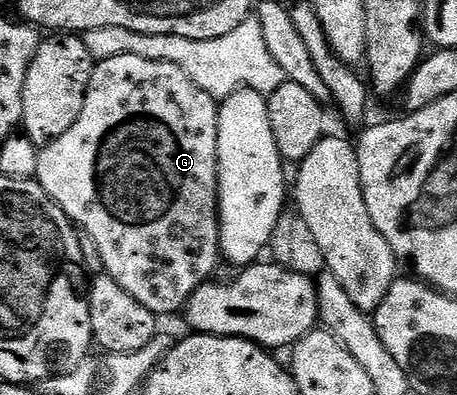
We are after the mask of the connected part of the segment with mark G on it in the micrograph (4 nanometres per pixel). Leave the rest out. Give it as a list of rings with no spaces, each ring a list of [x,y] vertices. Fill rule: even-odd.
[[[124,55],[124,56],[123,56],[123,57],[111,57],[111,58],[110,58],[110,59],[102,59],[102,60],[100,60],[100,62],[98,62],[98,63],[97,63],[97,64],[96,64],[96,66],[94,66],[94,68],[93,68],[93,76],[92,76],[92,77],[91,77],[91,81],[90,81],[90,82],[89,82],[89,88],[88,88],[88,89],[87,89],[87,93],[86,93],[86,94],[85,94],[85,104],[84,104],[84,105],[83,105],[83,113],[79,113],[79,121],[75,121],[75,125],[71,125],[71,129],[67,129],[67,133],[63,133],[63,137],[59,137],[59,138],[58,138],[58,139],[56,139],[56,140],[55,140],[55,141],[51,141],[51,142],[50,142],[50,143],[46,143],[46,144],[44,144],[44,146],[42,146],[42,147],[41,147],[41,148],[40,148],[40,150],[38,150],[38,153],[37,153],[37,156],[38,156],[38,157],[39,157],[39,169],[38,169],[38,170],[37,170],[37,174],[36,174],[36,176],[35,176],[35,178],[36,178],[36,180],[37,180],[37,182],[38,182],[38,183],[40,183],[40,185],[41,185],[41,187],[42,187],[42,189],[44,189],[44,190],[45,190],[45,191],[46,191],[46,193],[47,193],[47,194],[48,194],[48,195],[50,195],[50,197],[52,197],[52,198],[53,198],[53,199],[54,199],[54,201],[56,201],[56,202],[57,202],[57,204],[58,204],[58,205],[60,205],[60,207],[61,207],[61,208],[62,208],[62,209],[63,209],[63,213],[64,213],[64,214],[65,214],[65,216],[66,216],[66,217],[68,217],[68,218],[69,218],[69,221],[70,221],[70,223],[72,223],[72,224],[74,224],[74,225],[76,225],[76,226],[77,226],[77,227],[78,227],[78,228],[80,228],[80,230],[81,230],[81,231],[82,231],[82,232],[84,232],[84,234],[87,234],[87,235],[89,235],[89,236],[90,236],[90,237],[91,237],[91,241],[95,241],[95,245],[96,245],[96,246],[97,246],[97,248],[98,248],[98,249],[99,249],[99,257],[100,257],[100,258],[101,258],[101,266],[102,266],[102,268],[103,268],[103,271],[104,271],[104,274],[106,274],[106,275],[109,275],[109,276],[111,276],[111,278],[113,278],[113,279],[114,279],[114,280],[115,280],[115,281],[116,281],[116,282],[117,282],[117,283],[118,283],[118,284],[119,284],[119,285],[123,285],[123,289],[127,289],[127,293],[131,293],[131,297],[135,297],[135,301],[139,301],[139,305],[143,305],[143,306],[144,306],[144,307],[145,307],[145,308],[146,308],[146,309],[147,309],[147,310],[149,310],[149,312],[150,312],[150,313],[151,313],[151,314],[153,314],[153,315],[155,315],[155,316],[158,316],[158,317],[164,317],[164,315],[173,315],[173,314],[175,314],[175,313],[176,313],[176,311],[177,311],[177,314],[178,314],[178,312],[180,312],[180,311],[181,311],[181,310],[182,310],[182,308],[184,308],[184,306],[185,306],[185,303],[186,303],[186,302],[187,302],[187,301],[188,301],[188,299],[189,299],[189,298],[190,298],[190,297],[191,297],[191,293],[195,293],[195,289],[199,289],[199,288],[200,288],[200,287],[202,287],[202,286],[203,286],[203,284],[205,284],[205,282],[207,282],[207,280],[208,280],[208,279],[209,279],[209,278],[210,278],[210,276],[212,276],[212,275],[209,275],[209,274],[211,274],[211,273],[212,273],[212,271],[213,271],[213,270],[215,270],[215,269],[216,269],[216,267],[217,267],[217,259],[218,259],[218,263],[219,263],[219,256],[220,256],[220,255],[221,255],[221,220],[220,220],[220,218],[219,218],[219,216],[218,216],[218,213],[217,213],[217,138],[218,138],[218,137],[219,137],[219,117],[218,117],[218,116],[217,116],[217,113],[218,113],[218,110],[219,110],[219,103],[218,103],[218,100],[215,100],[215,99],[212,99],[212,97],[210,97],[210,96],[209,96],[209,95],[208,95],[208,94],[207,94],[207,93],[203,93],[203,89],[199,89],[199,85],[195,85],[195,81],[191,81],[191,77],[187,77],[187,73],[183,73],[183,69],[179,69],[179,65],[171,65],[171,64],[170,64],[170,63],[168,63],[168,62],[167,62],[167,61],[147,61],[147,57],[135,57],[135,56],[134,56],[134,55]]]

